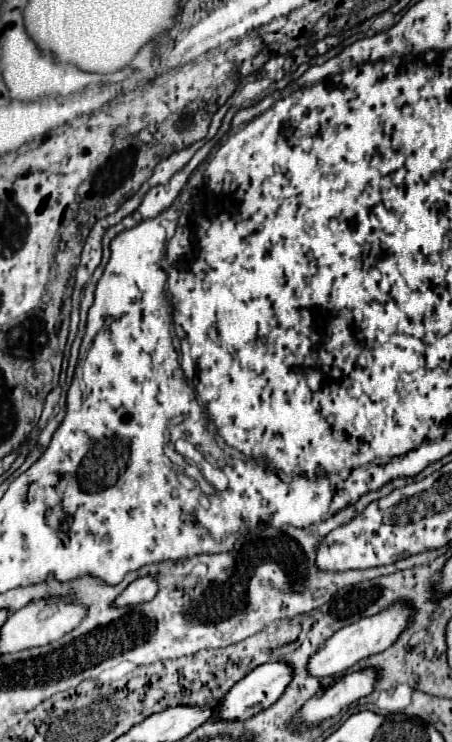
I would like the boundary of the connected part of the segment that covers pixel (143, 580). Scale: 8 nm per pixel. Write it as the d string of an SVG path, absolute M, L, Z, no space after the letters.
M141 576L137 580L133 580L123 594L117 596L115 606L129 606L129 604L141 604L141 602L149 602L155 598L155 594L159 592L159 576Z

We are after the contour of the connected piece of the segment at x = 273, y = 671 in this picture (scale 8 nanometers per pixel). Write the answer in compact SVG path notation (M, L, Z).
M267 662L257 666L251 674L247 674L243 680L239 680L219 702L217 714L223 720L247 720L251 716L255 716L255 712L261 712L263 708L269 708L271 704L275 704L281 694L285 692L285 688L291 684L293 680L293 668L287 662Z

